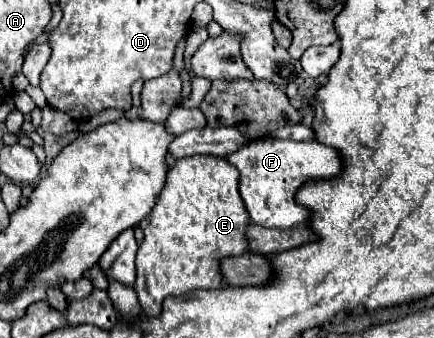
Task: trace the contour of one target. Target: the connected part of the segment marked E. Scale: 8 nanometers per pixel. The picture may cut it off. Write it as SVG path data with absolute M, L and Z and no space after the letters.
M191 155L177 159L169 169L165 187L157 199L157 207L151 211L149 221L145 225L145 237L137 251L137 281L135 291L141 303L141 309L149 317L157 317L161 313L161 303L169 295L181 295L195 289L219 289L223 285L223 277L219 273L219 259L241 255L247 251L245 229L249 223L249 215L245 205L241 203L241 195L237 191L239 171L227 163L227 159L213 155Z

